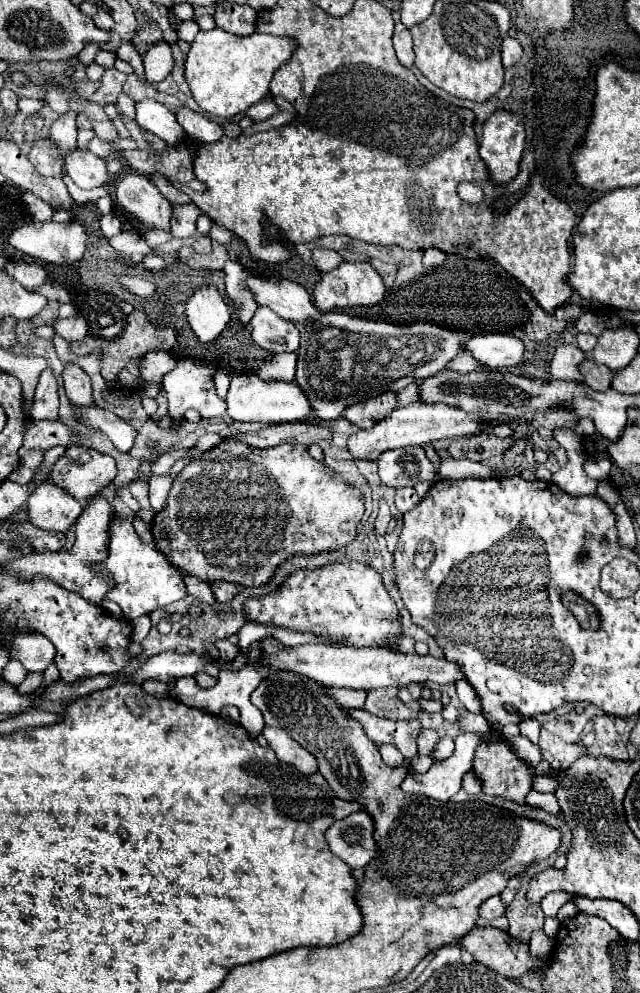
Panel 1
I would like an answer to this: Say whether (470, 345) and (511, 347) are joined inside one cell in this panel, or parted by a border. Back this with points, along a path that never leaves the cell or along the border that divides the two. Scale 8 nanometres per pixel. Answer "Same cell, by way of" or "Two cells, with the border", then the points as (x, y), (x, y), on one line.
Same cell, by way of (491, 343)

